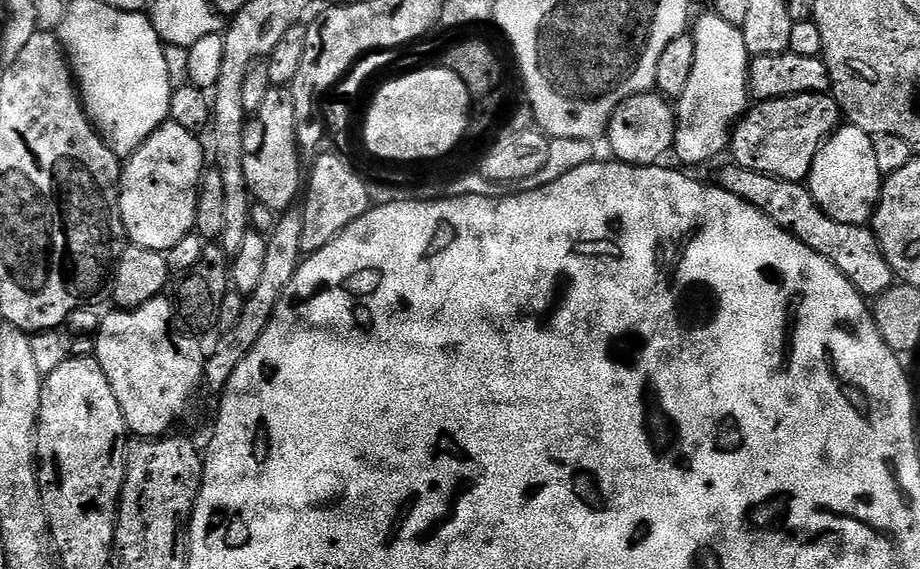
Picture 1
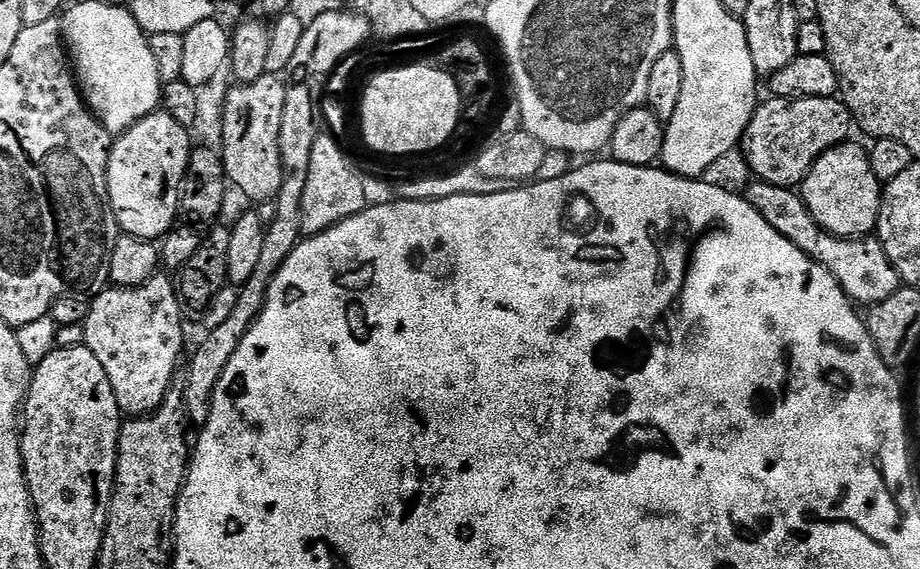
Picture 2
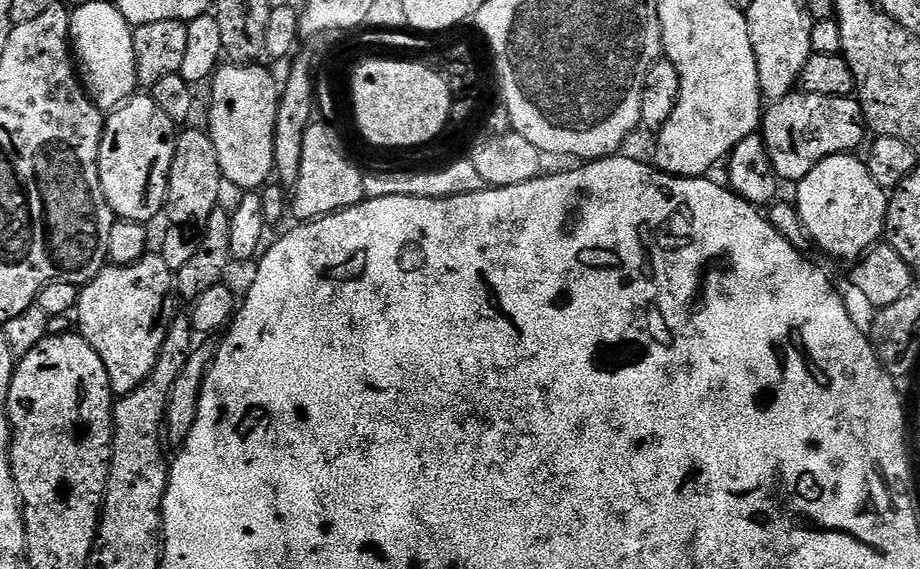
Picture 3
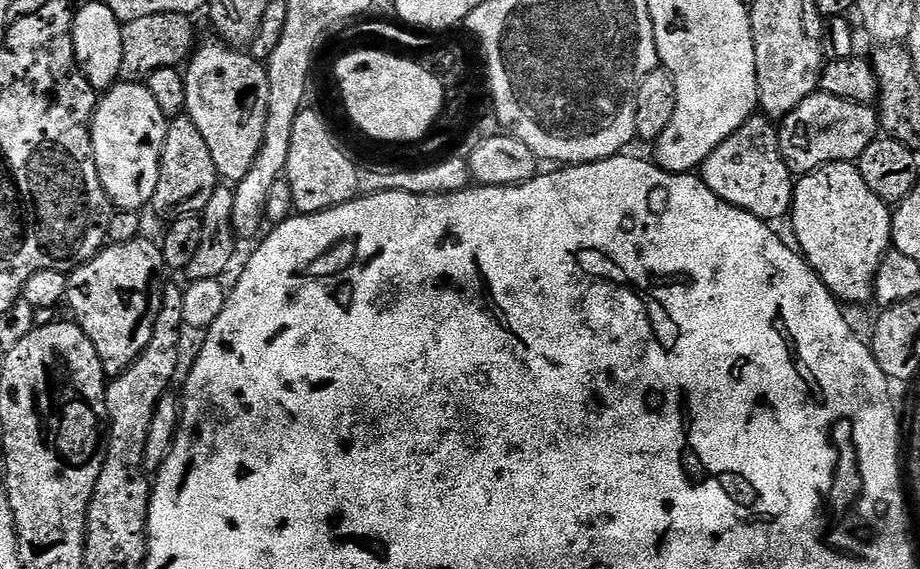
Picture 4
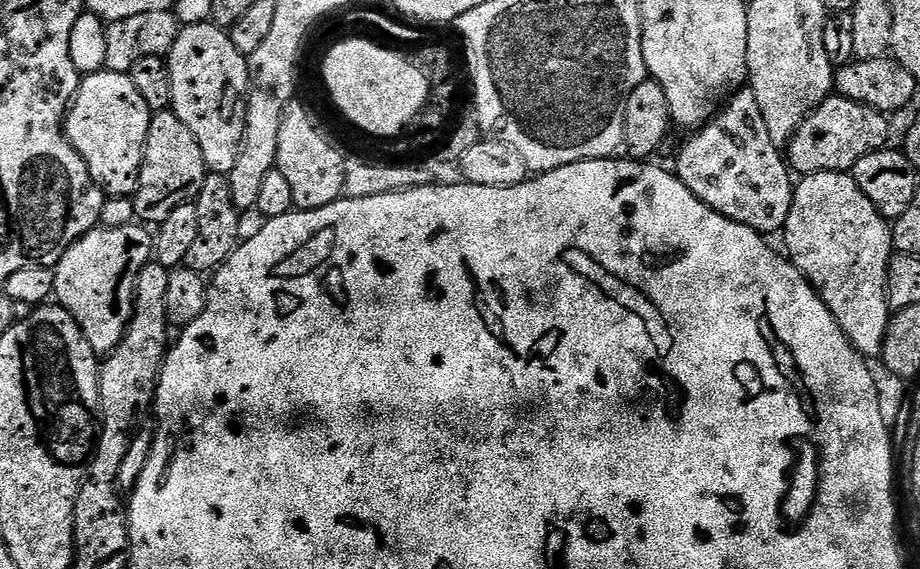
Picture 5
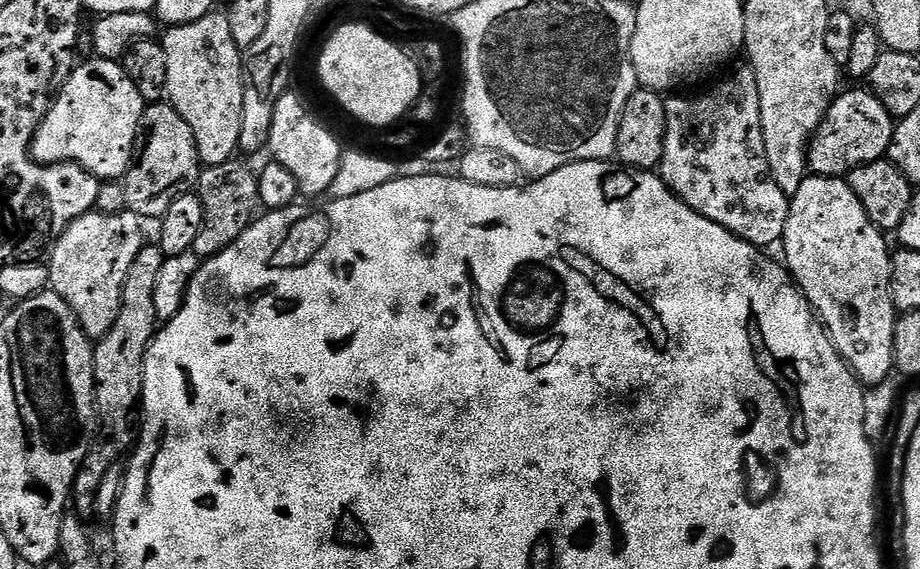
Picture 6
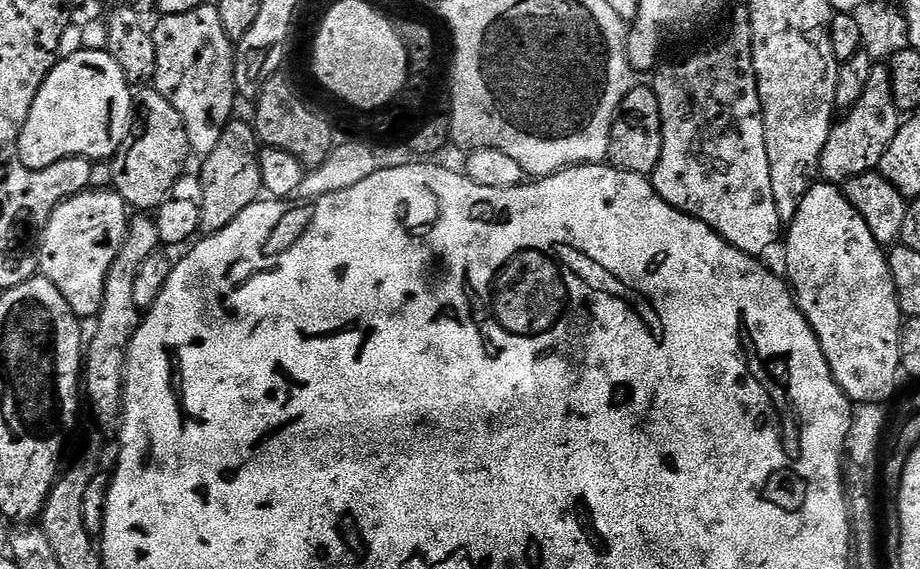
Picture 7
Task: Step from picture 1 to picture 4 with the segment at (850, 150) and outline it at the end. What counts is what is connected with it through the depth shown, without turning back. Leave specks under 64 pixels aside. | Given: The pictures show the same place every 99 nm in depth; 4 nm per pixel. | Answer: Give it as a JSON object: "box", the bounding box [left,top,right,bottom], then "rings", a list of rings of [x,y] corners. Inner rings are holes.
{"box":[791,160,892,305],"rings":[[[843,160],[837,164],[824,164],[820,168],[814,169],[813,172],[801,175],[795,181],[794,191],[792,193],[791,220],[792,232],[796,235],[796,241],[794,241],[795,247],[798,249],[800,255],[807,260],[808,265],[822,278],[822,282],[832,291],[832,295],[840,301],[841,305],[864,304],[867,300],[871,301],[873,299],[872,287],[876,284],[876,271],[882,262],[882,258],[890,250],[892,242],[892,212],[890,211],[889,205],[884,204],[882,198],[878,198],[878,194],[874,194],[874,190],[870,190],[870,186],[866,186],[866,182],[862,179],[860,169],[855,163]]]}

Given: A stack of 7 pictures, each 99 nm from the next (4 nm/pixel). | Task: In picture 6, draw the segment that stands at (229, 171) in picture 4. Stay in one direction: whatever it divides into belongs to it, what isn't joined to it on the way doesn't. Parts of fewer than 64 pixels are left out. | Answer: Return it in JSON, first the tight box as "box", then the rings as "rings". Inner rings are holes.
{"box":[162,10,244,168],"rings":[[[219,10],[188,25],[169,27],[165,32],[162,43],[166,50],[167,103],[194,130],[201,165],[213,168],[233,159],[240,147],[244,92],[242,50],[234,42],[227,15]]]}

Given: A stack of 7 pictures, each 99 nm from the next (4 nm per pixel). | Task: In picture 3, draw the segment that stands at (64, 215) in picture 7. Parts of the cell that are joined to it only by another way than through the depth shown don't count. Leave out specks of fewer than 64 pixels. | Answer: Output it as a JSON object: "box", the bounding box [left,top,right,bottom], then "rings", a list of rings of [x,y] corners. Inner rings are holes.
{"box":[74,254,174,370],"rings":[[[145,254],[141,260],[133,264],[122,264],[119,266],[108,266],[105,272],[100,272],[85,288],[81,287],[74,309],[74,316],[80,319],[79,335],[84,341],[100,355],[109,369],[116,370],[120,364],[120,348],[112,344],[120,336],[120,331],[128,327],[130,331],[137,332],[140,337],[136,340],[136,348],[144,356],[155,357],[158,352],[158,340],[155,340],[156,332],[152,327],[160,320],[164,312],[164,295],[174,288],[174,272],[166,266],[166,262],[159,254]]]}

